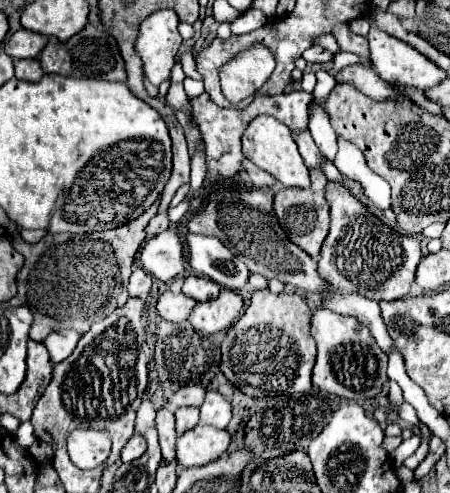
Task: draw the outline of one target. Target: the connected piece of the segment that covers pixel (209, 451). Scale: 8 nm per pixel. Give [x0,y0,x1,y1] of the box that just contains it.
[176,426,230,468]

